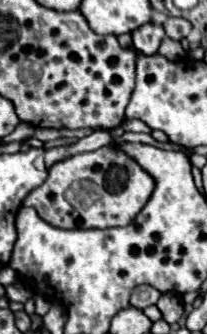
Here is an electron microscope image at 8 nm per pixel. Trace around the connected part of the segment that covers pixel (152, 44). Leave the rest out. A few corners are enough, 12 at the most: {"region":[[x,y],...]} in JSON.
{"region":[[147,22],[135,28],[133,46],[155,54],[165,36],[163,26]]}

